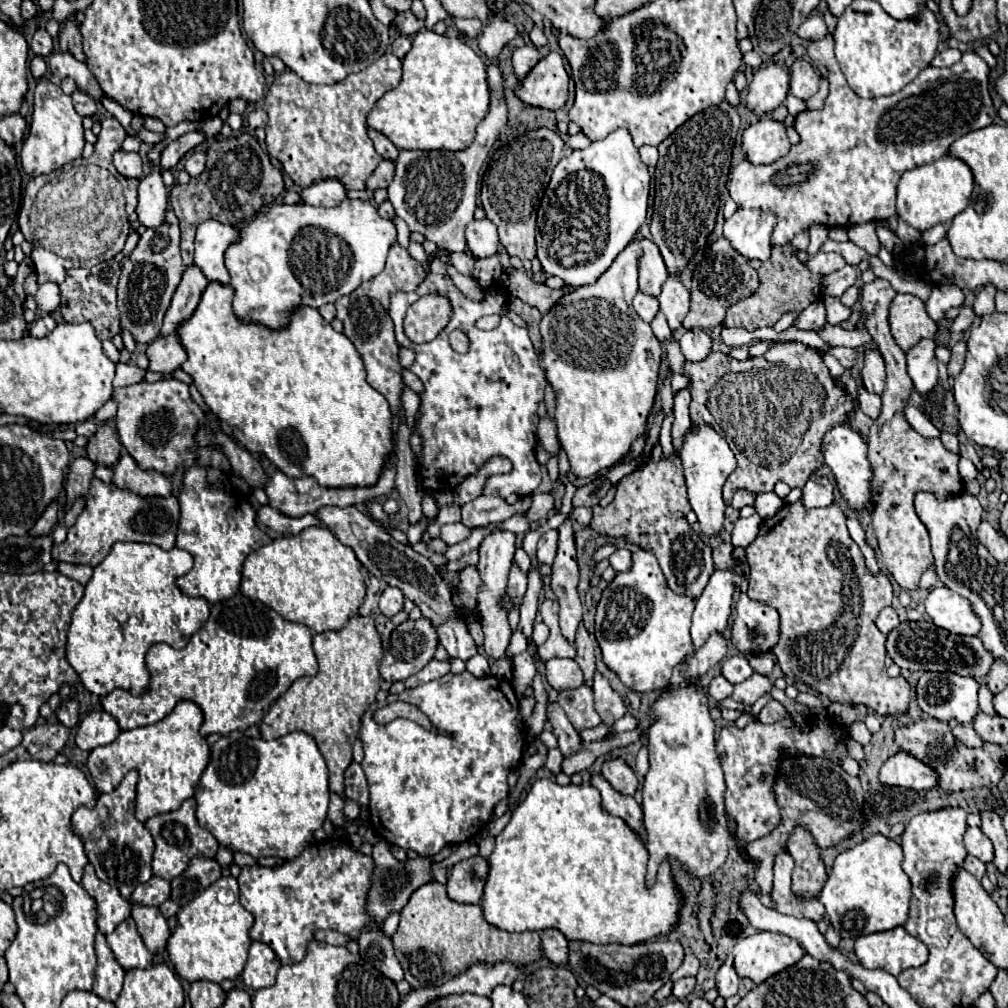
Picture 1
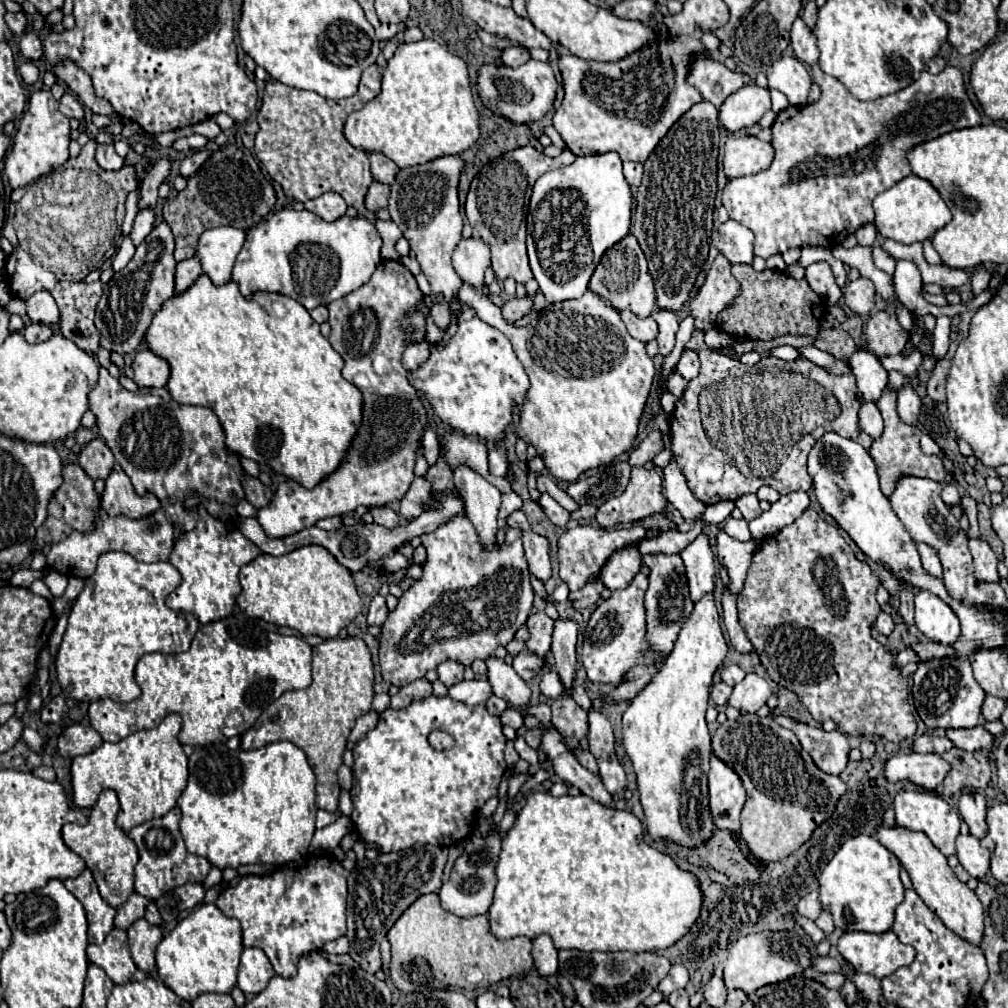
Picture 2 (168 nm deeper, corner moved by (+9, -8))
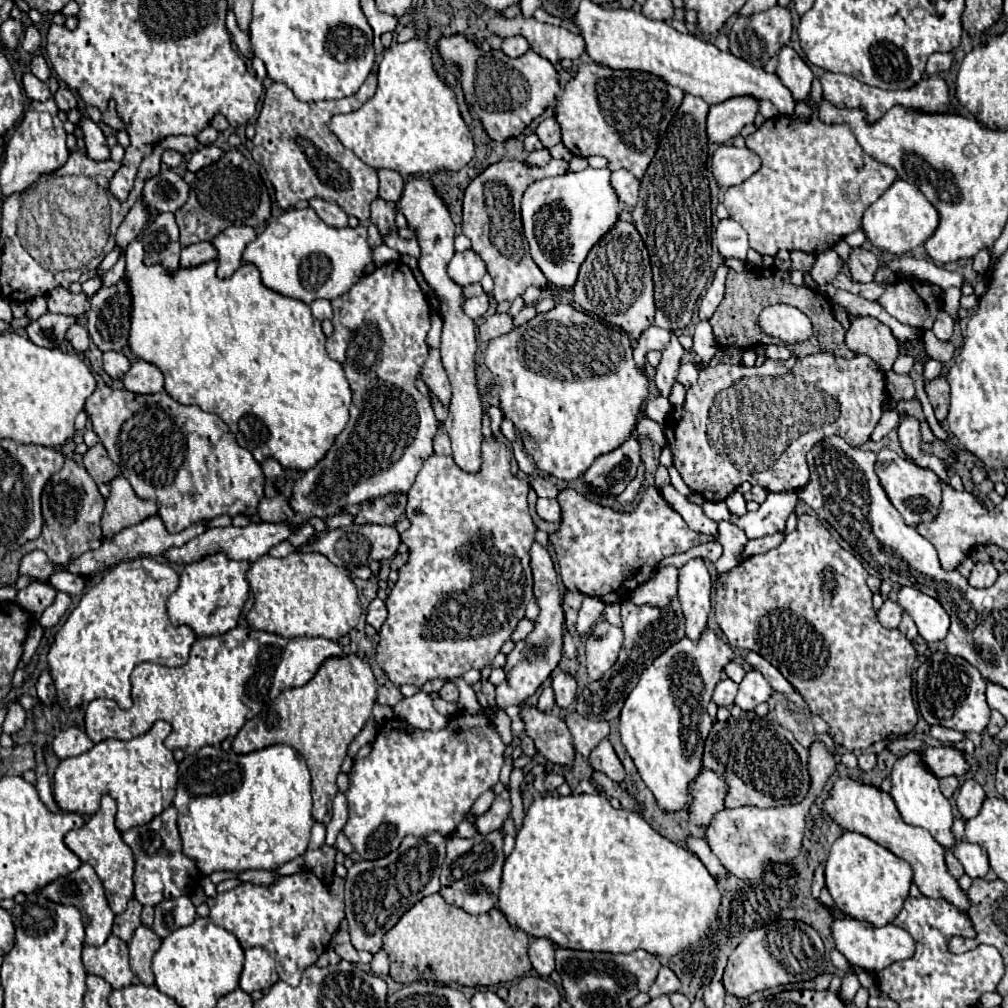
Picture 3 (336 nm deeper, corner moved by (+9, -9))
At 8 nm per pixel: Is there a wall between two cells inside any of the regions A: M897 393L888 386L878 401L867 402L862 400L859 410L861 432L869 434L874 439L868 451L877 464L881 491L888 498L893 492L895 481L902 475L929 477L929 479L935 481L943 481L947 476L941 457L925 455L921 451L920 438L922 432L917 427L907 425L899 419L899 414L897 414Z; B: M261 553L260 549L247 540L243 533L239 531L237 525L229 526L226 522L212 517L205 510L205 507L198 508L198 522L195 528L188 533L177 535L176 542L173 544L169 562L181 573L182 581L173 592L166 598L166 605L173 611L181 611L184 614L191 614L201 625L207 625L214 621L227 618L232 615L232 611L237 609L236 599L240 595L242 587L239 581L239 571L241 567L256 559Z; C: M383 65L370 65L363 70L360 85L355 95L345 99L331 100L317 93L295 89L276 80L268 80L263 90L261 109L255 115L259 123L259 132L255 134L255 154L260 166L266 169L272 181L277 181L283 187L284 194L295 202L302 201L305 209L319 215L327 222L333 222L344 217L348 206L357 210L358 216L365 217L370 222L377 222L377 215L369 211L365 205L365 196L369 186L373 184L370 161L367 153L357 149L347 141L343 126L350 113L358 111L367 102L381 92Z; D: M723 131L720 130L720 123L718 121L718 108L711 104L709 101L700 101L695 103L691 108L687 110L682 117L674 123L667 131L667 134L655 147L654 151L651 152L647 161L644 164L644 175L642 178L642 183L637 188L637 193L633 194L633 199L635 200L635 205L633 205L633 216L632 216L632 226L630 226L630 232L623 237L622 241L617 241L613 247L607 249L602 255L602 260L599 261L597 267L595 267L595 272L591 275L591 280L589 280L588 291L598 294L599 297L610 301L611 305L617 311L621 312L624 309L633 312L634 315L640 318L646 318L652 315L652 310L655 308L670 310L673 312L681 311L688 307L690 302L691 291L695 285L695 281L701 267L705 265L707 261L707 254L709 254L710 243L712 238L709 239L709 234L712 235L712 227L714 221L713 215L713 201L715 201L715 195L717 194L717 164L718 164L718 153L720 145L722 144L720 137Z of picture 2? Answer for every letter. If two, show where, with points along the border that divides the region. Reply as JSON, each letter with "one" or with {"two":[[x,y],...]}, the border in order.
{"A":{"two":[[876,402],[876,407],[882,417],[883,430],[881,436],[874,440]]},"B":"one","C":{"two":[[304,203],[309,198],[331,190],[336,192],[347,206]]},"D":{"two":[[629,232],[638,242],[647,261],[648,273],[653,281],[655,291],[656,307]]}}

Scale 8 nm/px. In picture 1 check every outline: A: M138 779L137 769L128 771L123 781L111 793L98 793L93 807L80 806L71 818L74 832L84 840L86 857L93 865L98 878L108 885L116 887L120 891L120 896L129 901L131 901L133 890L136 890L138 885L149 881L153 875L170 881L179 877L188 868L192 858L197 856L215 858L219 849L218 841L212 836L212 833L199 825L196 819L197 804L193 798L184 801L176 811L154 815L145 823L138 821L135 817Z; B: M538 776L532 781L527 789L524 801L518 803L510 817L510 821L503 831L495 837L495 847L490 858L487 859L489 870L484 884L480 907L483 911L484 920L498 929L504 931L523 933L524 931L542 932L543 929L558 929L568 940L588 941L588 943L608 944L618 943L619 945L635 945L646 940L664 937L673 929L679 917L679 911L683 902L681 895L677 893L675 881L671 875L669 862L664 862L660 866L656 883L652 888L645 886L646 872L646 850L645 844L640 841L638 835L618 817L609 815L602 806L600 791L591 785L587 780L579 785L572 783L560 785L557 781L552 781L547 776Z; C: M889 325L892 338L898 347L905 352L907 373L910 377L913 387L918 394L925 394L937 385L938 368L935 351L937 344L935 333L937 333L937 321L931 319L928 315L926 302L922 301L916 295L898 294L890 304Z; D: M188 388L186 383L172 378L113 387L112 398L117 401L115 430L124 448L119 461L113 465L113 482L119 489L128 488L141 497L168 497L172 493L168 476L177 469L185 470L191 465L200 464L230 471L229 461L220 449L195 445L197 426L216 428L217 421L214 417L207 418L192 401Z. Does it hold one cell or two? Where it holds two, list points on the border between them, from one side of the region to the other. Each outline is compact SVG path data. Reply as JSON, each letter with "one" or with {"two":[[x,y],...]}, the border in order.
{"A":{"two":[[144,823],[151,834],[155,846],[151,861],[151,869],[154,874]]},"B":"one","C":{"two":[[934,337],[927,336],[904,351]]},"D":{"two":[[124,448],[142,468],[154,469],[167,476]]}}

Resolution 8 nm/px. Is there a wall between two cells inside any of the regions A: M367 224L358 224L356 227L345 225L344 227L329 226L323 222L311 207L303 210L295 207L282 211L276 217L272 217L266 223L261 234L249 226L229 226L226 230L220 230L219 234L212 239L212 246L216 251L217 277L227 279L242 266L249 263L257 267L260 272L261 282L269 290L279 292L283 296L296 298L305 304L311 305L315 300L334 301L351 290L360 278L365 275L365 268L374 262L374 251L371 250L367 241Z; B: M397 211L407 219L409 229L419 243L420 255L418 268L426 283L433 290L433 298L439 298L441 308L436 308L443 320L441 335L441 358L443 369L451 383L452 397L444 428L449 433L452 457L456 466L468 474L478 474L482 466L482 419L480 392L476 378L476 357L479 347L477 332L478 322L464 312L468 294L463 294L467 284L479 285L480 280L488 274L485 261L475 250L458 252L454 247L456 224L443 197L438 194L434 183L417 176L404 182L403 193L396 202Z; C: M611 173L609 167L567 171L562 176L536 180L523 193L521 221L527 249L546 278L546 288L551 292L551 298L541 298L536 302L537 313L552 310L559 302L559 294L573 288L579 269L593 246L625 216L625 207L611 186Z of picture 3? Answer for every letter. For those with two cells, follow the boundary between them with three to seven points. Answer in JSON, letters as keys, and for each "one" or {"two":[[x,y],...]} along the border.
{"A":{"two":[[257,234],[244,247],[241,255],[243,262]]},"B":{"two":[[456,251],[448,262],[447,272],[454,281],[466,288]]},"C":"one"}

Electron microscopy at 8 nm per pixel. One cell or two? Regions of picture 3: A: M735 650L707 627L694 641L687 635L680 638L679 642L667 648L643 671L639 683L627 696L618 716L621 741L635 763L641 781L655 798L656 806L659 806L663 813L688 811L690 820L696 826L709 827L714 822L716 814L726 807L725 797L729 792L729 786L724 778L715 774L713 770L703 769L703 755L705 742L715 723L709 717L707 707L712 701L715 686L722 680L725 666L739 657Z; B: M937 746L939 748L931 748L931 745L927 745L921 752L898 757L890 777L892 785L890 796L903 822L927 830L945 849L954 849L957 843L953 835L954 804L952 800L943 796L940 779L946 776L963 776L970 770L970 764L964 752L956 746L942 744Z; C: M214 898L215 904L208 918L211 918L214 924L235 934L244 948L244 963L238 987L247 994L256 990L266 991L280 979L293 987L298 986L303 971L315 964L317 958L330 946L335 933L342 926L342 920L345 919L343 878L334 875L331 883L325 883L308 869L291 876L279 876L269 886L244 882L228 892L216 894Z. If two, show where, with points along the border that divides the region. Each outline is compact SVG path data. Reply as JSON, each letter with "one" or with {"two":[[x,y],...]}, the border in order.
{"A":{"two":[[703,769],[689,786],[692,793],[692,802],[687,810]]},"B":{"two":[[921,752],[920,759],[922,763],[939,779]]},"C":{"two":[[244,950],[251,946],[262,947],[274,959],[279,979]]}}

